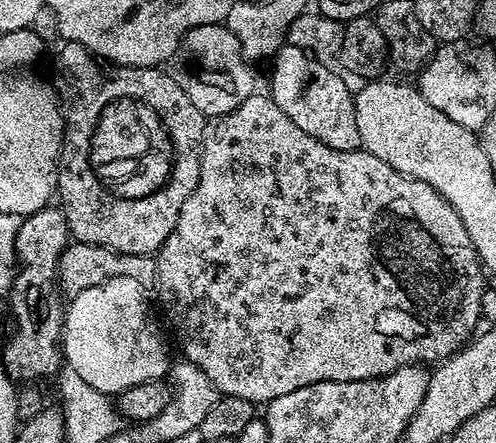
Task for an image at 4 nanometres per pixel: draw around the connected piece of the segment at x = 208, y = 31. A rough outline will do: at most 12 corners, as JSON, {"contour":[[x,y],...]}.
{"contour":[[225,23],[196,26],[172,61],[203,117],[251,95],[248,61]]}

